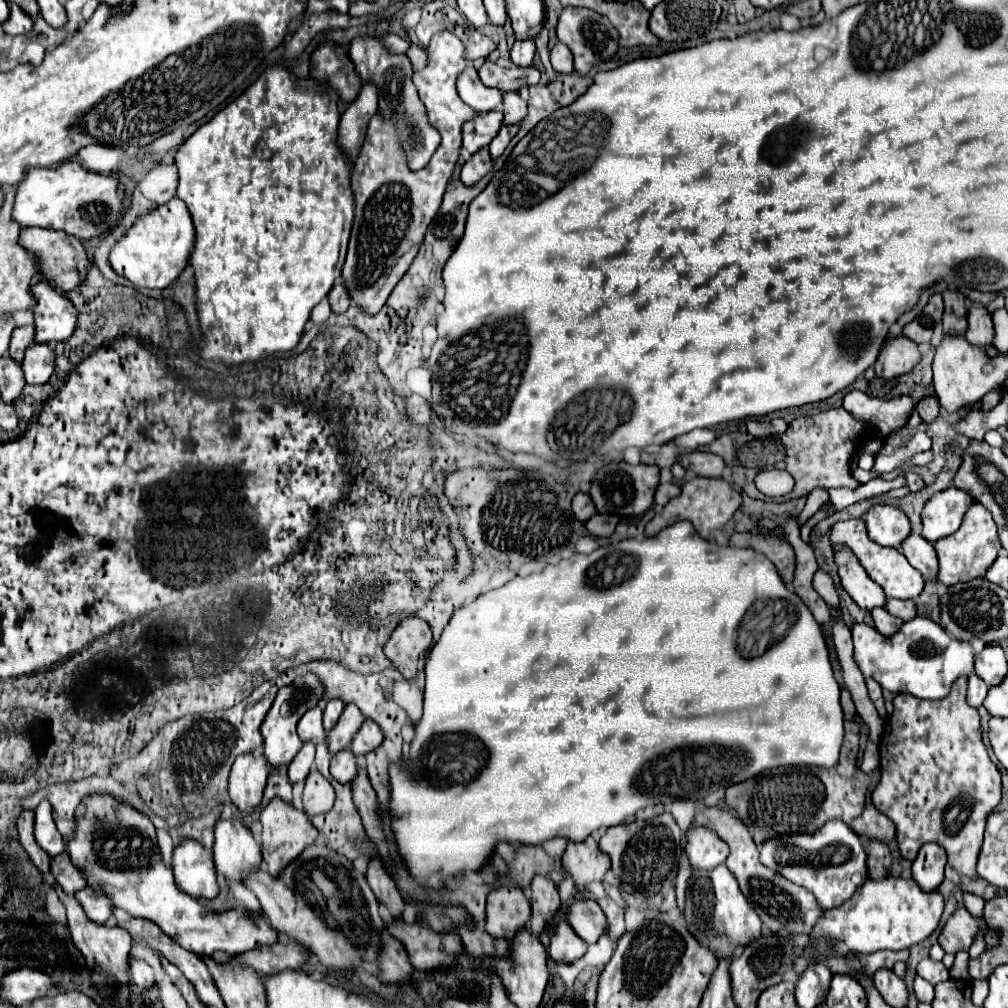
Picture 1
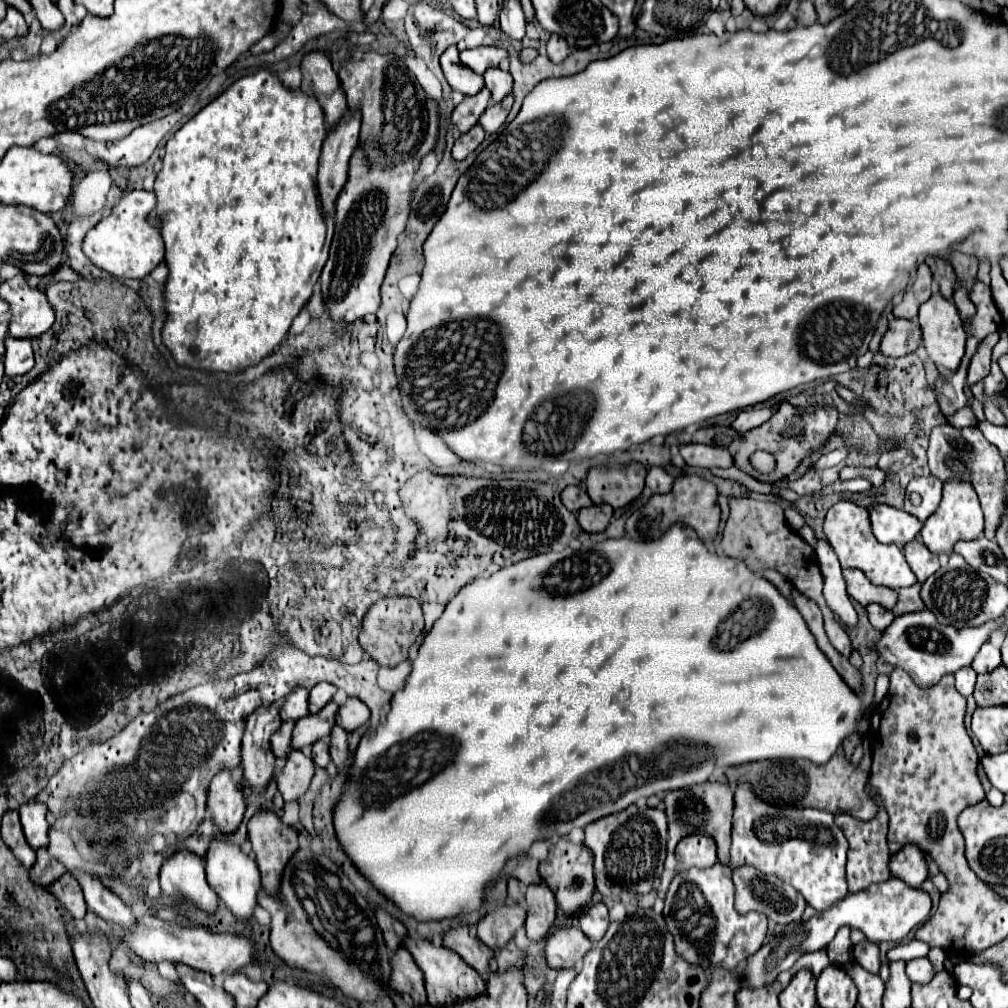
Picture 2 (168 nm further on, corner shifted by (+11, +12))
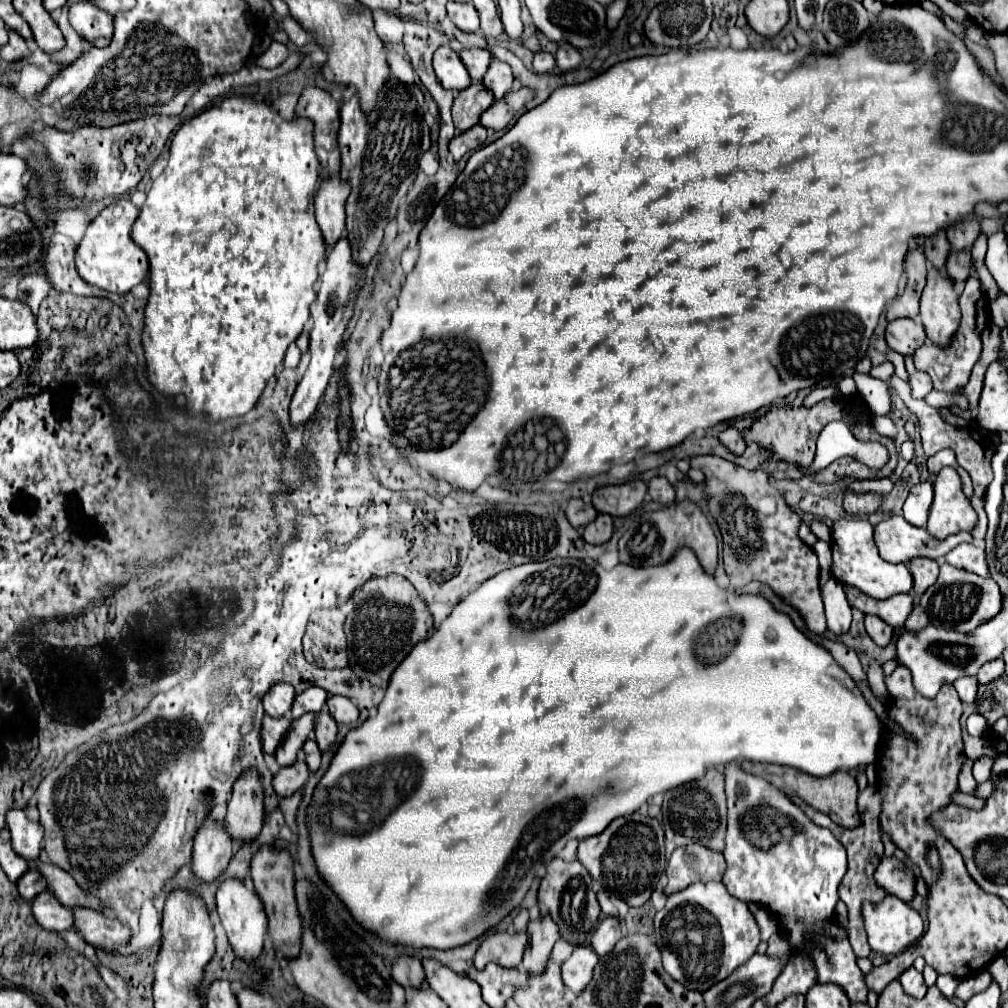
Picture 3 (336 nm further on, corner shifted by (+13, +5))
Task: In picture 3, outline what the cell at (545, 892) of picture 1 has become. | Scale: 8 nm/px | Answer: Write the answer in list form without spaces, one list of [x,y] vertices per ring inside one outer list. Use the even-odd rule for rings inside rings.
[[[543,915],[539,921],[529,921],[527,927],[529,945],[523,955],[523,967],[531,973],[541,973],[545,969],[545,963],[549,959],[549,953],[559,939],[557,925],[551,921],[551,917]]]

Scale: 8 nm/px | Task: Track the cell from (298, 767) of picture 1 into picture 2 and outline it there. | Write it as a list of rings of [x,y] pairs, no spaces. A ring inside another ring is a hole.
[[[283,722],[281,728],[271,736],[271,752],[277,758],[285,758],[289,754],[289,738],[293,732],[293,722]]]

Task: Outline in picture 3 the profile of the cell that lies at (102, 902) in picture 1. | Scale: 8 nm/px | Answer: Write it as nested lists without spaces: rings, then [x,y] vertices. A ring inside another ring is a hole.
[[[45,889],[33,899],[33,915],[37,923],[49,931],[67,931],[73,927],[73,913],[65,905],[59,905],[59,899],[51,889]]]

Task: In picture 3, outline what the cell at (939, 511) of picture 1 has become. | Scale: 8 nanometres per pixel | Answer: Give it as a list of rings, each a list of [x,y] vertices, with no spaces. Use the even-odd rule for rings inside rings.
[[[929,481],[915,485],[903,505],[903,517],[915,527],[925,527],[931,501],[933,501],[933,485]]]

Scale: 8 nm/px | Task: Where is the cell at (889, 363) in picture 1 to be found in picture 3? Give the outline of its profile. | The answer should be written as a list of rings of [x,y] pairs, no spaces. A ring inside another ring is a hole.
[[[895,319],[887,325],[885,339],[889,349],[907,357],[913,355],[915,349],[919,349],[925,343],[925,329],[913,319]]]

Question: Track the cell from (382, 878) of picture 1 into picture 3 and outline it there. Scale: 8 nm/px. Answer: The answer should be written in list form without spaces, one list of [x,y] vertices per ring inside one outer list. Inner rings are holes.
[[[399,955],[393,961],[391,973],[393,973],[393,979],[399,985],[403,985],[405,989],[407,987],[421,987],[423,981],[425,981],[425,973],[423,973],[421,961],[415,959],[415,957],[407,957],[407,955]]]

